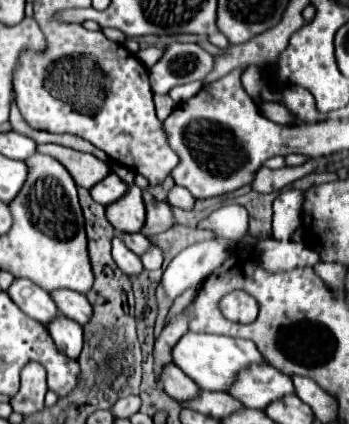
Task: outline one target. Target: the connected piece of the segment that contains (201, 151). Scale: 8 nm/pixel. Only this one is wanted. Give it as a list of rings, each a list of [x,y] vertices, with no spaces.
[[[234,69],[226,77],[208,83],[200,89],[198,95],[188,99],[186,103],[180,103],[170,117],[164,121],[164,131],[168,145],[172,151],[180,157],[180,163],[172,169],[172,179],[176,185],[186,187],[196,199],[206,199],[206,197],[216,197],[230,193],[238,187],[252,185],[256,173],[264,167],[264,163],[274,157],[274,155],[288,155],[288,153],[302,153],[306,157],[326,157],[332,153],[332,125],[326,121],[320,123],[304,123],[304,125],[278,125],[266,119],[256,103],[250,99],[250,95],[242,89],[240,85],[240,73],[244,69]]]

